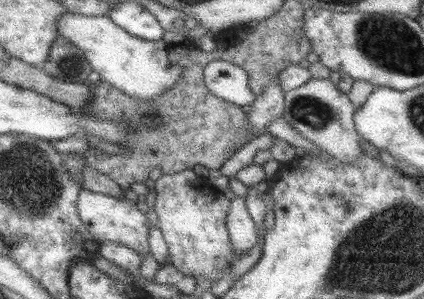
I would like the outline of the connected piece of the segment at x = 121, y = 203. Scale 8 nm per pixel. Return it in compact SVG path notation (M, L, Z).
M83 188L77 207L80 210L81 219L89 226L99 242L111 240L116 244L134 249L141 257L149 257L151 247L149 247L147 215L139 209L136 202L130 194L127 197L111 197L111 195L97 194Z

